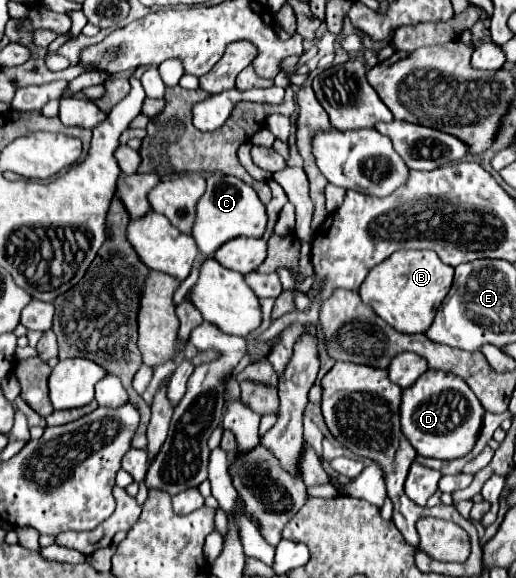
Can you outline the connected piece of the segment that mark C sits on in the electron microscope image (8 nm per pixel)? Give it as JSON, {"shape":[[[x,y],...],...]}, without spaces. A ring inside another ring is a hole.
{"shape":[[[212,173],[206,177],[206,191],[202,199],[198,199],[196,207],[196,219],[194,227],[190,231],[192,239],[196,241],[196,247],[202,255],[214,253],[222,243],[246,235],[246,237],[262,237],[266,229],[266,209],[264,203],[258,199],[256,191],[246,185],[244,181],[224,175],[224,173]]]}

